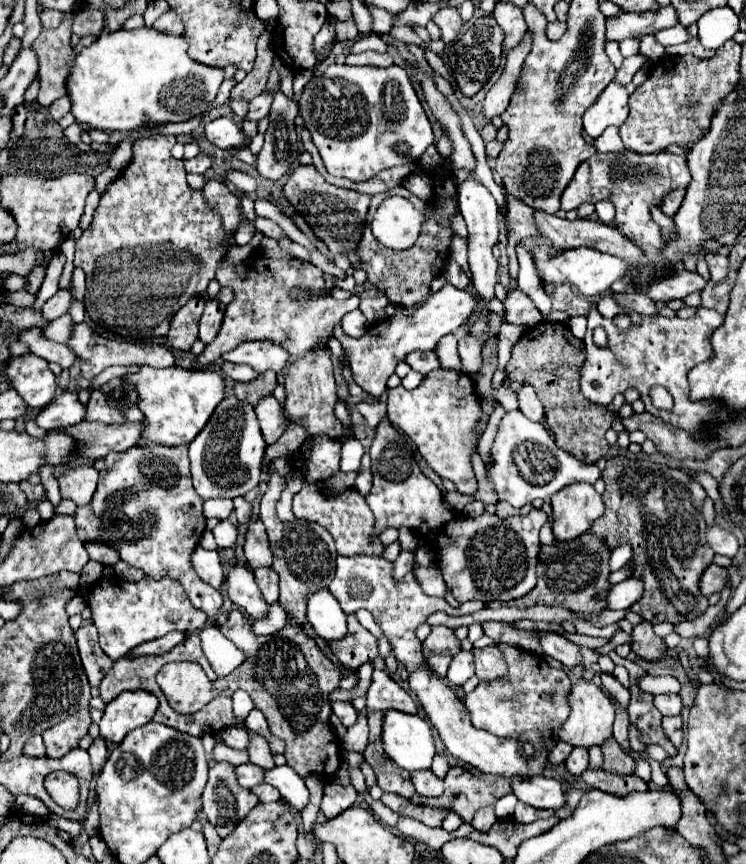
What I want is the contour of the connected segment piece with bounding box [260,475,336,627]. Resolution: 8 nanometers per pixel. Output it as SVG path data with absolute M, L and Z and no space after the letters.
M278 475L270 477L268 489L266 489L266 493L260 501L260 519L266 525L268 539L270 539L270 549L272 549L272 555L274 555L272 569L280 577L280 605L286 611L294 613L294 621L304 627L304 623L306 623L304 599L308 599L308 595L312 595L312 591L326 589L330 585L330 581L334 579L336 545L334 545L332 535L320 525L300 521L300 519L294 519L290 523L280 523L278 521L274 505L276 505L284 487L286 487L284 477L278 477Z

